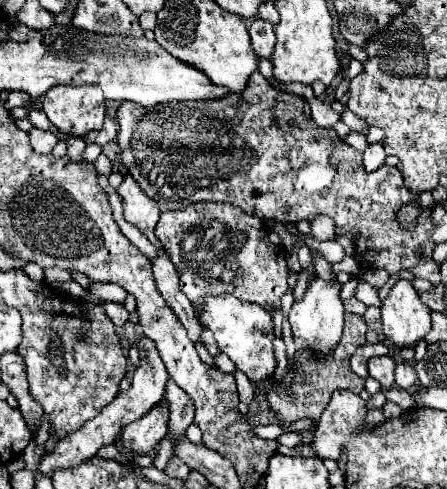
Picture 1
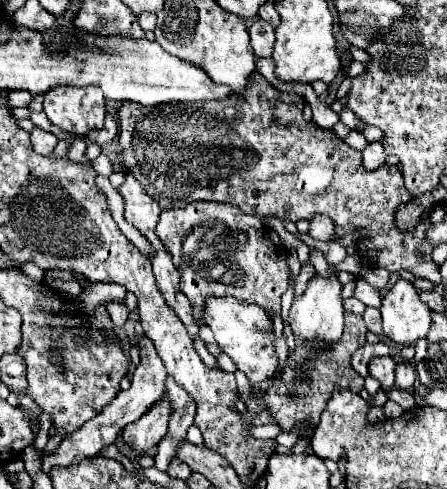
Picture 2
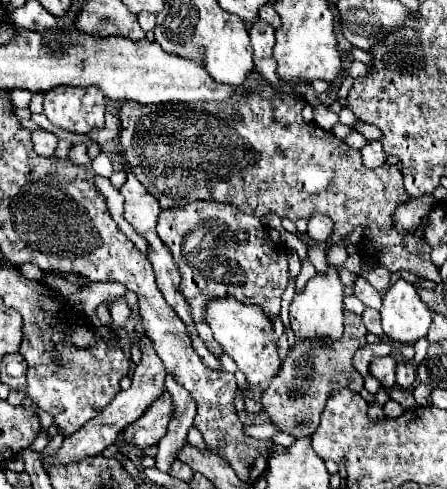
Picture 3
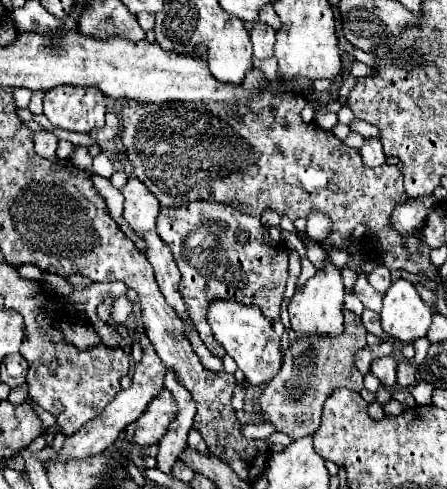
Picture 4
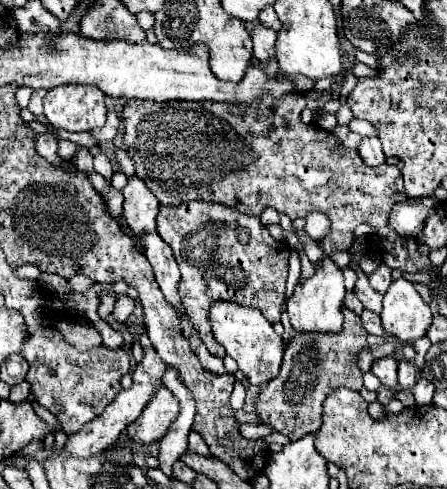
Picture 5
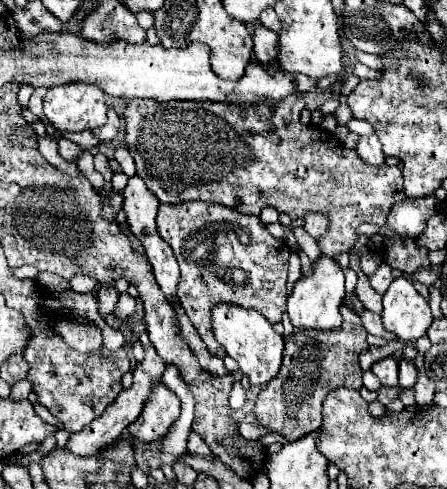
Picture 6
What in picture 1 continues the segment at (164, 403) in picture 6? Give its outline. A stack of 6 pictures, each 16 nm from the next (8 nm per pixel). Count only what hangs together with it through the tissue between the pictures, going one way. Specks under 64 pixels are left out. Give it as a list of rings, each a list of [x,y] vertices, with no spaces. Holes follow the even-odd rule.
[[[160,402],[152,412],[148,412],[148,416],[142,416],[140,420],[124,426],[120,440],[124,448],[136,454],[148,454],[166,436],[166,430],[168,430],[168,408],[164,408],[164,402]]]

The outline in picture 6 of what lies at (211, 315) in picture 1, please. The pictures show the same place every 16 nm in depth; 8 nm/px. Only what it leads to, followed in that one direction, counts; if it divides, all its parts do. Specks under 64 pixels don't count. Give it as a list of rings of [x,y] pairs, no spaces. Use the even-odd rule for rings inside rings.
[[[216,304],[212,308],[212,332],[214,338],[224,346],[226,354],[232,356],[240,370],[248,376],[250,384],[268,384],[280,372],[284,340],[274,332],[272,324],[254,308],[240,308],[234,304]]]

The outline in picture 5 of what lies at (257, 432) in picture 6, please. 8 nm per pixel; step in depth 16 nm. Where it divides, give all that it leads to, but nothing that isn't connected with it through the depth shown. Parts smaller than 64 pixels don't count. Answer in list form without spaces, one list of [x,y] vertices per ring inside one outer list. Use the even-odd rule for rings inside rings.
[[[242,423],[240,432],[246,439],[258,440],[270,435],[274,430],[268,425],[258,424],[257,426],[257,424]]]

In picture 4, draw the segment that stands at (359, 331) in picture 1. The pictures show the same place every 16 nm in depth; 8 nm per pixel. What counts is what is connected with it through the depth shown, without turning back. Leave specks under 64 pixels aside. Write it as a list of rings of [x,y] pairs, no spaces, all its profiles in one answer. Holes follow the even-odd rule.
[[[344,310],[344,334],[338,338],[306,336],[296,340],[282,362],[278,376],[266,386],[260,396],[260,414],[276,426],[278,432],[292,436],[294,440],[310,436],[320,426],[320,414],[328,394],[336,388],[350,388],[360,392],[364,388],[362,374],[354,366],[354,354],[366,346],[366,328],[360,316]]]

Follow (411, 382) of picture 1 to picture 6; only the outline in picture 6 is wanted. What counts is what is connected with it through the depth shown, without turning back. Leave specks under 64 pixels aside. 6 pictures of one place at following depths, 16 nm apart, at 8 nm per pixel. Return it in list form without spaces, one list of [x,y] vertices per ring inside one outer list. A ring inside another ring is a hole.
[[[402,360],[400,362],[400,368],[398,368],[398,382],[400,382],[400,388],[412,388],[416,384],[416,376],[418,376],[418,370],[412,362],[406,362]]]

